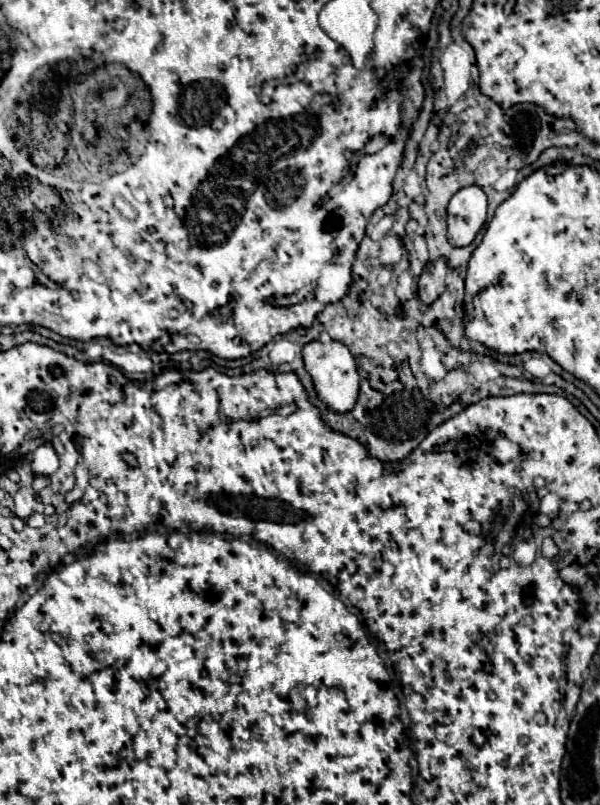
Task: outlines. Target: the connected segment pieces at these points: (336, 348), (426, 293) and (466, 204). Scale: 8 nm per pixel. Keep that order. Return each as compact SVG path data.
M311 341L303 347L303 361L305 369L313 379L313 387L317 391L317 397L327 405L329 411L335 413L347 413L353 409L357 395L359 395L359 373L357 373L357 361L351 355L351 351L339 343L339 341Z
M437 259L429 263L421 277L419 277L419 301L423 305L431 305L443 291L445 291L445 277L447 277L447 261Z
M475 185L465 187L453 195L447 213L449 213L447 217L449 243L453 247L465 247L475 239L477 231L485 223L487 195Z

